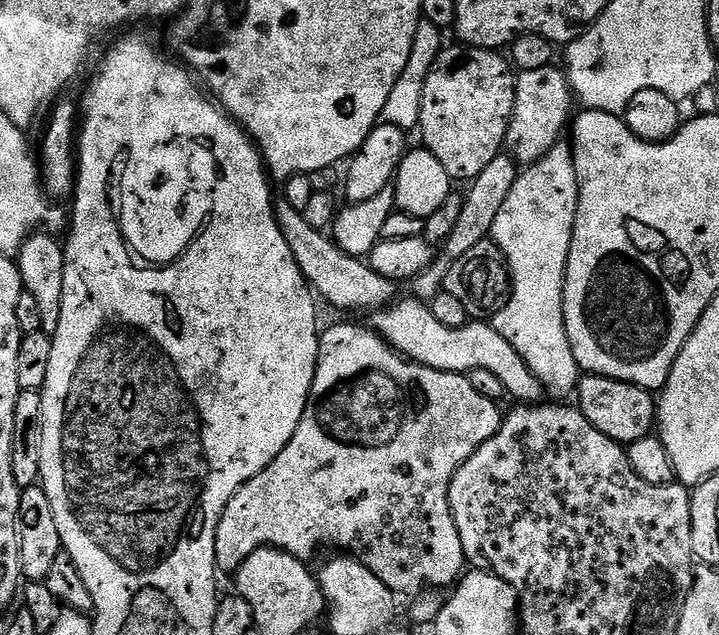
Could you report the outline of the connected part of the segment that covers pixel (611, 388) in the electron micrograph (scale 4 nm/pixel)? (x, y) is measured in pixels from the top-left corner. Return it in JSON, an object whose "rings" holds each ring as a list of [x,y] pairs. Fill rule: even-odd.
{"rings":[[[584,374],[574,393],[581,414],[588,419],[590,426],[602,430],[606,438],[616,440],[622,445],[638,442],[638,438],[649,435],[658,420],[658,404],[653,393],[647,388],[639,388],[614,378]]]}

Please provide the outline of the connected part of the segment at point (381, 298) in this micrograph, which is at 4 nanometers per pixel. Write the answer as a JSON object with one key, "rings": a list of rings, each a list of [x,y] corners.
{"rings":[[[280,198],[275,201],[276,221],[282,230],[282,238],[286,238],[286,246],[290,246],[290,254],[294,254],[294,262],[298,262],[298,270],[308,279],[313,293],[321,301],[333,304],[344,312],[365,312],[371,314],[388,307],[397,299],[397,281],[387,280],[379,276],[371,263],[359,256],[346,254],[331,235],[314,230],[302,212],[294,210],[287,200]]]}

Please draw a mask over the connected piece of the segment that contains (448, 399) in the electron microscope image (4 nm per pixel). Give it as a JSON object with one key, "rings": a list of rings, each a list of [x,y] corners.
{"rings":[[[336,324],[333,328],[320,332],[320,353],[316,363],[316,373],[312,389],[306,402],[306,410],[302,422],[298,422],[298,430],[294,430],[294,438],[286,442],[286,450],[262,470],[250,482],[246,482],[230,498],[216,531],[216,566],[221,573],[235,574],[259,548],[277,548],[294,558],[305,562],[311,561],[311,556],[319,548],[341,548],[341,553],[347,554],[353,560],[362,562],[374,574],[374,578],[382,578],[393,594],[412,592],[419,594],[425,590],[448,590],[459,581],[466,568],[462,538],[458,538],[458,530],[454,522],[454,514],[450,510],[450,482],[454,474],[500,428],[502,419],[501,405],[490,398],[482,398],[474,386],[470,386],[467,375],[458,372],[439,372],[417,364],[415,360],[405,360],[400,353],[395,352],[375,330],[360,324]]]}

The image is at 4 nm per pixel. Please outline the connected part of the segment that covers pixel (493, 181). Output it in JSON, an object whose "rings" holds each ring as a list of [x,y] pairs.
{"rings":[[[502,154],[478,174],[478,178],[467,185],[468,192],[463,193],[464,205],[462,215],[458,217],[458,223],[454,225],[454,230],[450,230],[450,238],[445,240],[439,249],[438,255],[433,259],[432,265],[422,274],[418,274],[410,282],[412,288],[411,295],[423,302],[430,302],[444,288],[444,280],[450,274],[450,266],[462,258],[478,242],[489,239],[494,226],[494,218],[498,218],[498,210],[502,210],[502,202],[506,202],[506,194],[514,190],[514,182],[518,175],[518,165],[511,156]]]}

